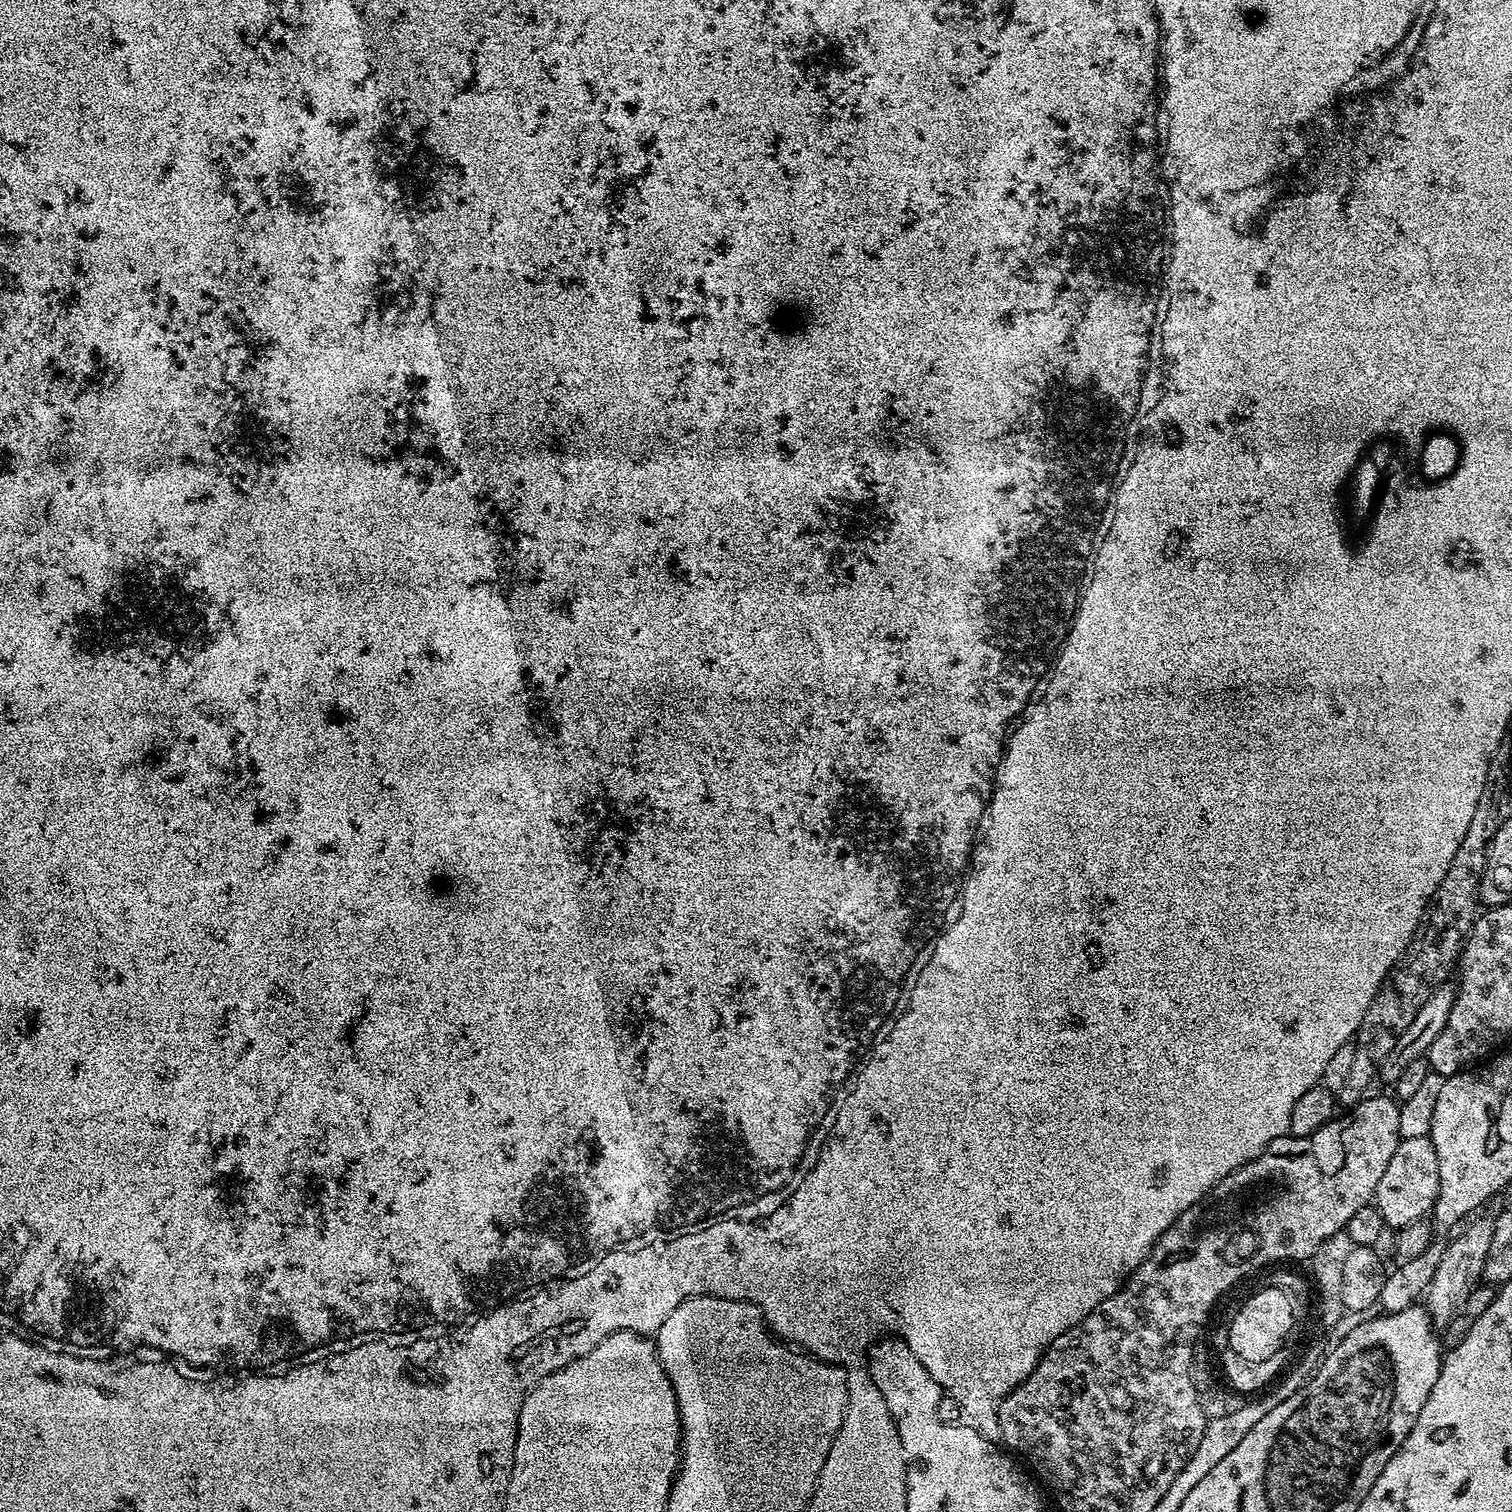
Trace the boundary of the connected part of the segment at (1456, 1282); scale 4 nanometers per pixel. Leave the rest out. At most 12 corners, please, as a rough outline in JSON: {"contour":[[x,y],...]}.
{"contour":[[1495,1219],[1444,1245],[1422,1300],[1447,1328],[1484,1277]]}

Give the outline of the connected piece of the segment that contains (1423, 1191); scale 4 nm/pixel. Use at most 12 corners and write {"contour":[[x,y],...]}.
{"contour":[[1431,1135],[1401,1139],[1374,1206],[1395,1230],[1425,1219],[1439,1189]]}

